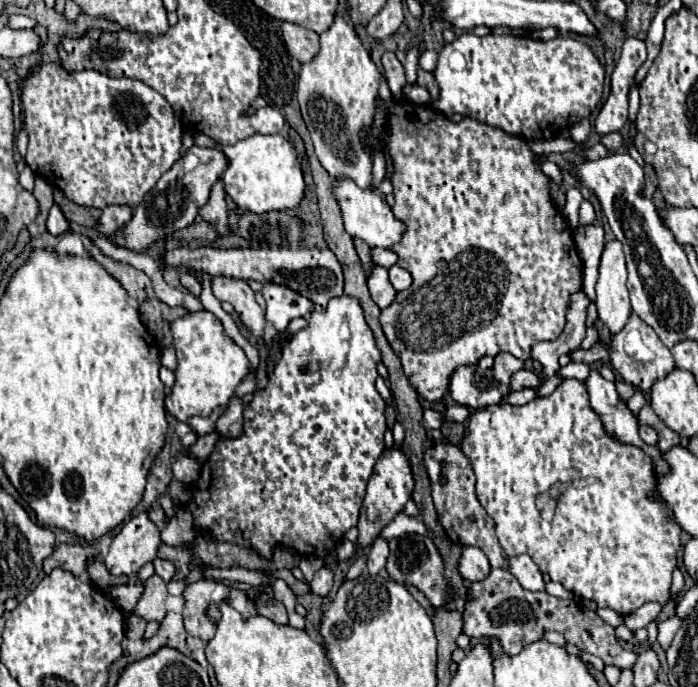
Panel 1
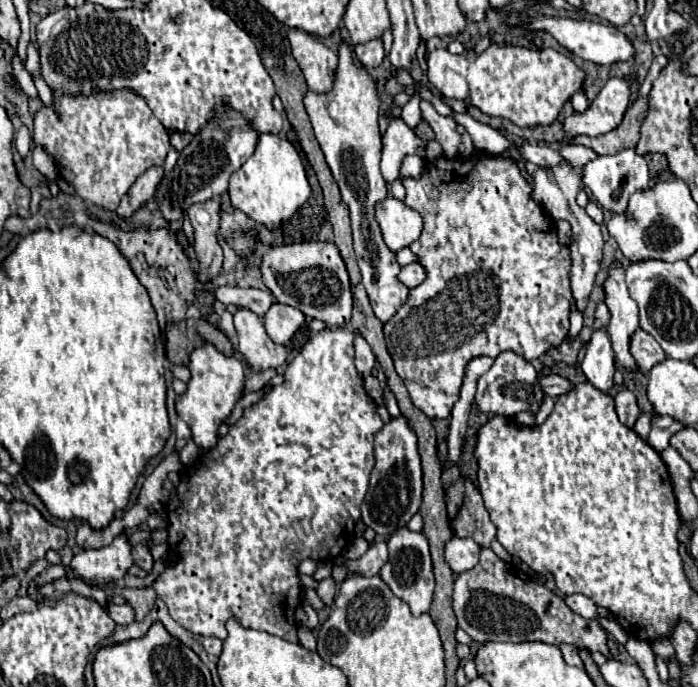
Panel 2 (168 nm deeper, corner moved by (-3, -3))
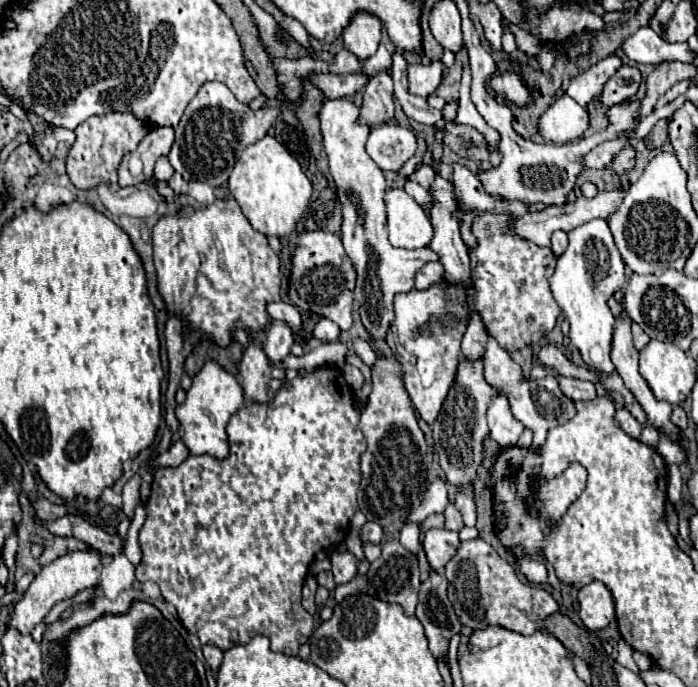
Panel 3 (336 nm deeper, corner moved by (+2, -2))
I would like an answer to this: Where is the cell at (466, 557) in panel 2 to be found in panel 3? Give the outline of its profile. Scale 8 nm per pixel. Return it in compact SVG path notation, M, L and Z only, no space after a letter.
M433 528L425 532L423 550L433 570L439 570L441 566L445 566L451 560L451 554L455 554L457 546L459 546L457 532L451 532L445 528Z

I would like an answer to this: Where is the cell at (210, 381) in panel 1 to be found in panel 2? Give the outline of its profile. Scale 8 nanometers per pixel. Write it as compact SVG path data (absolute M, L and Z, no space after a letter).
M202 343L190 353L190 361L186 365L190 369L190 381L186 391L176 401L176 411L182 421L192 429L192 439L198 447L212 449L216 445L216 433L224 419L232 413L236 401L242 395L244 387L244 365L234 357L220 353L212 343Z

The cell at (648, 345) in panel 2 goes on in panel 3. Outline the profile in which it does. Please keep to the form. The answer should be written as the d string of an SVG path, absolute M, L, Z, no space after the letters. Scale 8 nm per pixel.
M635 322L631 324L631 330L633 330L633 344L635 344L637 350L641 350L641 348L649 342L649 336L647 336L647 334L641 330L641 326L635 324Z

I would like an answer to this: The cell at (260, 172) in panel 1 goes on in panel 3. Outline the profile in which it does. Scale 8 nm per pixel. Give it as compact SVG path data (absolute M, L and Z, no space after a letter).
M269 134L245 148L229 176L229 190L239 202L249 224L265 236L277 238L285 238L295 230L313 194L313 186L299 162Z

